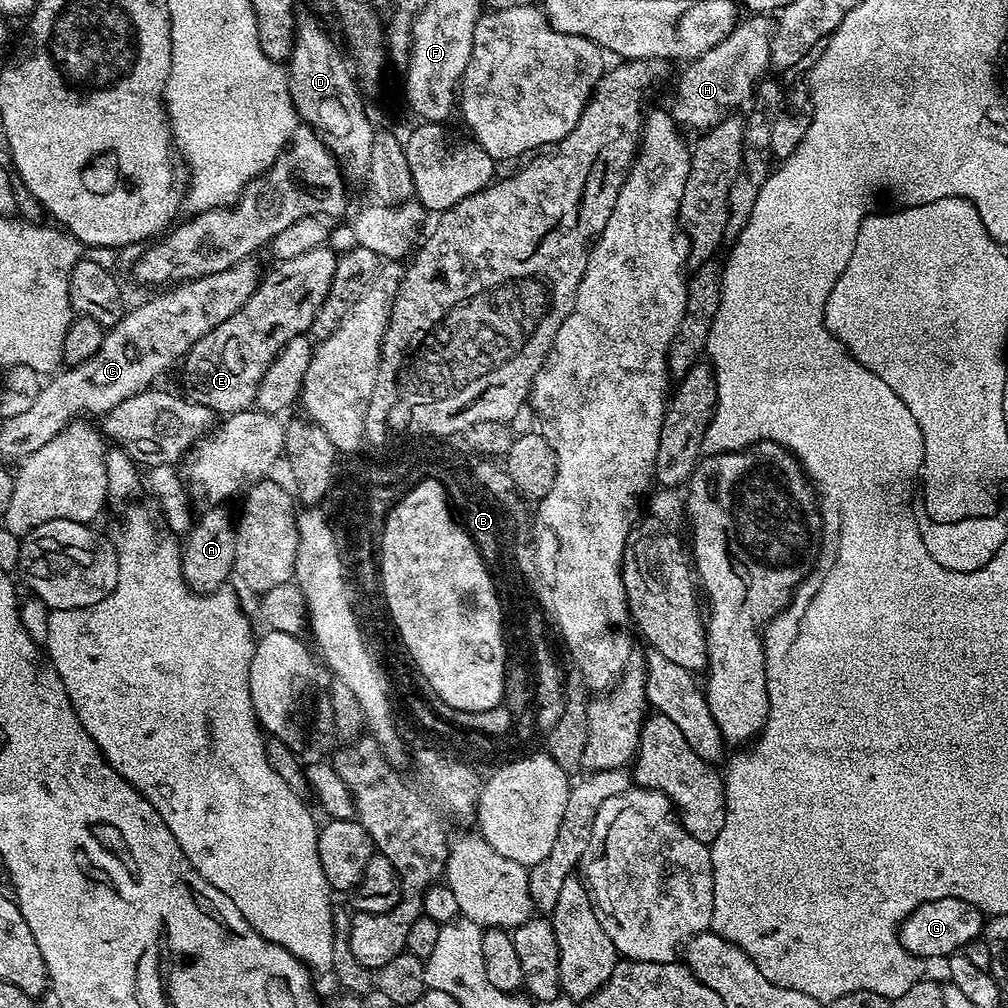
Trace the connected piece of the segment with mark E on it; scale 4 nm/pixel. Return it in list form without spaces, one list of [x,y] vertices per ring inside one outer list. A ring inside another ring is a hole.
[[[321,246],[314,250],[306,250],[306,254],[298,254],[296,258],[290,258],[289,260],[281,260],[275,266],[276,269],[272,273],[265,275],[261,279],[260,284],[253,292],[253,296],[249,298],[245,305],[242,306],[237,313],[231,314],[230,318],[222,322],[220,326],[215,326],[214,330],[210,330],[205,337],[199,338],[194,342],[191,349],[189,349],[186,356],[183,357],[182,364],[188,373],[184,376],[184,388],[187,399],[192,400],[195,404],[201,404],[206,406],[213,414],[231,414],[234,412],[242,412],[251,409],[256,402],[256,395],[258,394],[258,386],[262,382],[262,378],[266,374],[266,370],[272,367],[272,363],[275,362],[276,356],[286,346],[286,342],[290,342],[290,338],[295,336],[303,336],[311,329],[314,318],[318,314],[318,310],[322,306],[322,302],[326,298],[326,294],[330,290],[330,282],[334,278],[334,270],[336,269],[336,261],[338,259],[337,253],[331,252],[331,247]]]

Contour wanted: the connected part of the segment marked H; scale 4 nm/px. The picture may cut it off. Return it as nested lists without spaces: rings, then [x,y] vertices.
[[[752,14],[747,18],[749,20],[743,19],[737,23],[736,29],[722,42],[718,42],[714,50],[691,61],[685,67],[688,69],[681,74],[680,93],[676,96],[674,115],[685,129],[697,128],[697,133],[703,134],[720,123],[733,111],[732,104],[740,104],[753,95],[756,85],[765,75],[764,70],[769,68],[774,35],[773,21],[764,14]]]

